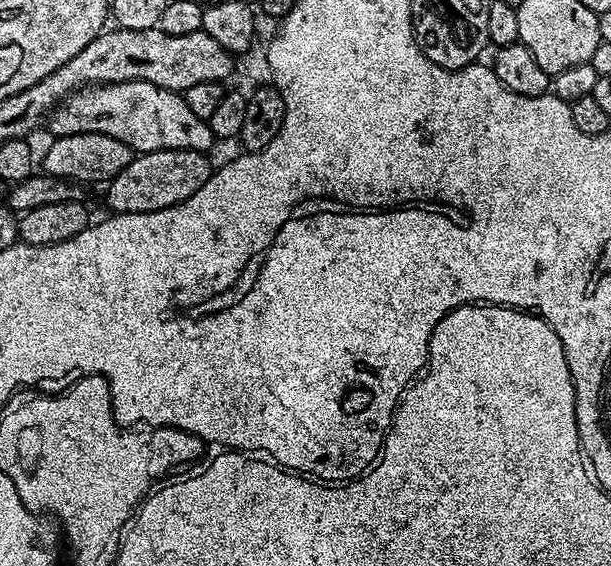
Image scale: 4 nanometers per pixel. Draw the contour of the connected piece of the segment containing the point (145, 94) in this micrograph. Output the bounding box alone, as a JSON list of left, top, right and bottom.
[45,81,213,154]

